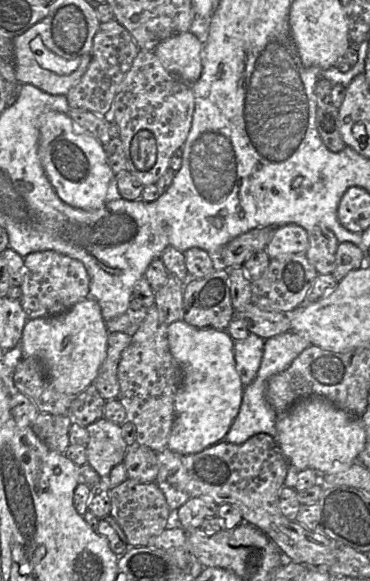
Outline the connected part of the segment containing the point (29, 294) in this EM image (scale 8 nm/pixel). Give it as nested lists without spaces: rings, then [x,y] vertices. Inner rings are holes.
[[[38,251],[24,258],[20,304],[27,319],[54,316],[89,296],[90,278],[82,262],[56,251]]]

